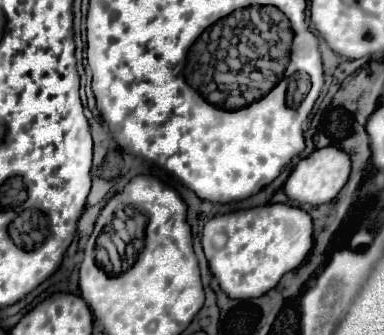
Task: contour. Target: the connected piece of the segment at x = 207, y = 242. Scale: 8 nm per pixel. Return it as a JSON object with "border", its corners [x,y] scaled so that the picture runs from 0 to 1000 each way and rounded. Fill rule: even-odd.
{"border":[[[750,609],[573,639],[531,669],[526,740],[576,866],[609,896],[672,890],[802,764],[813,740],[813,657],[792,627]]]}

